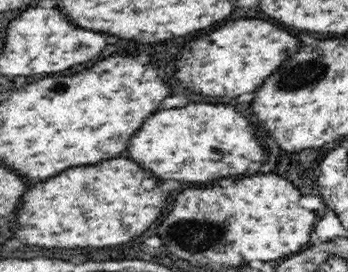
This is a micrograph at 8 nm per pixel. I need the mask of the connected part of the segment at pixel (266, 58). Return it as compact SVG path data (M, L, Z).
M237 19L187 45L175 63L175 77L185 89L195 93L209 97L239 97L263 85L263 81L283 65L283 57L291 57L295 49L299 49L299 39L289 31L261 19Z

